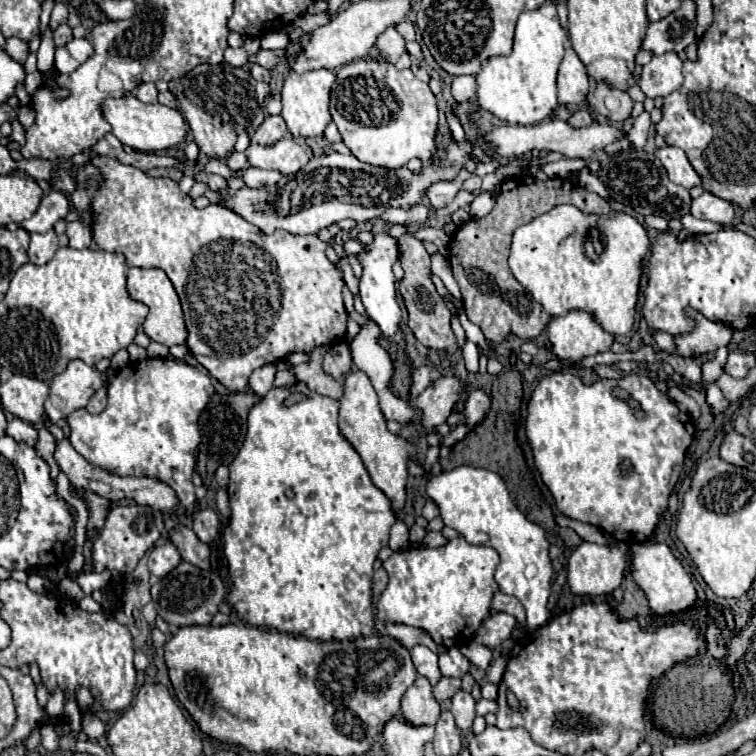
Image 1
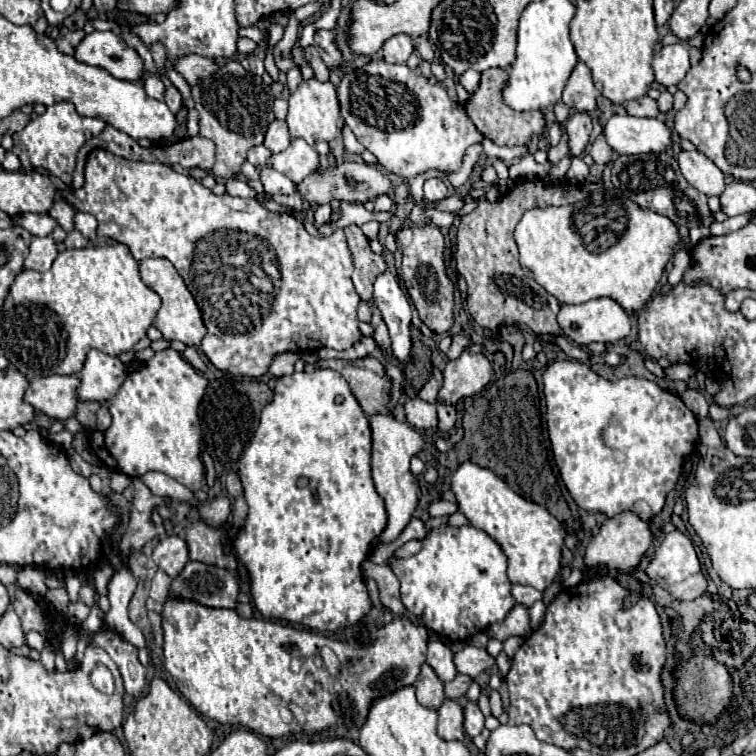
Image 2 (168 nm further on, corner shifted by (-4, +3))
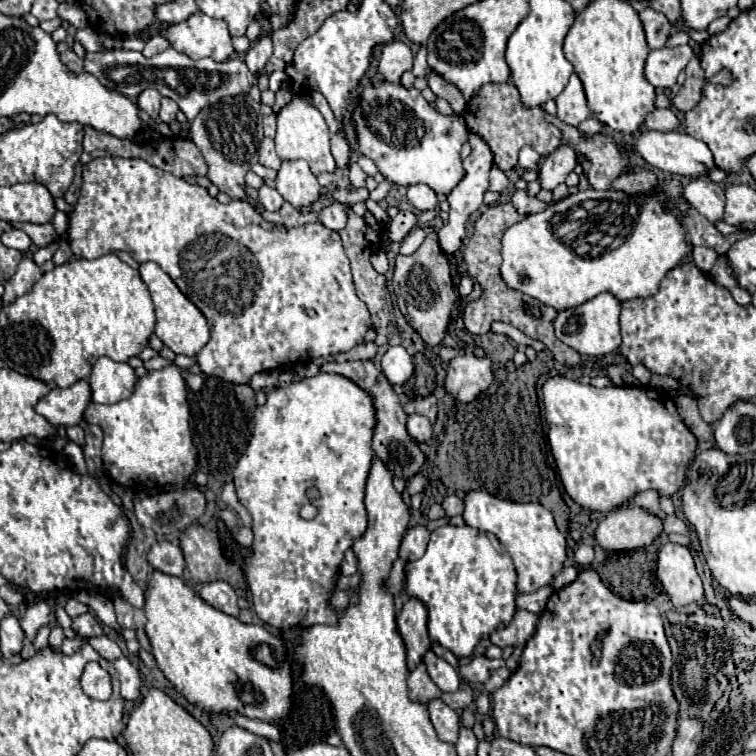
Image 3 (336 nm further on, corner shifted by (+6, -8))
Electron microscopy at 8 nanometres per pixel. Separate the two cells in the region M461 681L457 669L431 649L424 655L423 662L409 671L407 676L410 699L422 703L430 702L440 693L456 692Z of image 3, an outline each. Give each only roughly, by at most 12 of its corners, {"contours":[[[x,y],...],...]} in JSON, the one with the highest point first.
{"contours":[[[429,650],[423,658],[440,693],[456,692],[457,669]],[[424,661],[409,671],[412,701],[427,703],[440,694]]]}

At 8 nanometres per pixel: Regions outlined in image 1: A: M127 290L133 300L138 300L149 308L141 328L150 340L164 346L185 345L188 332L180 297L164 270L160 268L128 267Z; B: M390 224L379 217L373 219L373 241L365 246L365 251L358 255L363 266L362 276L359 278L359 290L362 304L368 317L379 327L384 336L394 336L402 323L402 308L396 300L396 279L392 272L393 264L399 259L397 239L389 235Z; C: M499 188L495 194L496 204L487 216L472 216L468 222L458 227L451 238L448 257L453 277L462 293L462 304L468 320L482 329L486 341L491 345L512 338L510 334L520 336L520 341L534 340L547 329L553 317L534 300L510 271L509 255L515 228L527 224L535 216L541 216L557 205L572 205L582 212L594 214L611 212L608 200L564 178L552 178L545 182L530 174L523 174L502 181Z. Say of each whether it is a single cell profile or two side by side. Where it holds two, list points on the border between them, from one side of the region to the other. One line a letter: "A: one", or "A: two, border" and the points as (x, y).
A: one
B: one
C: one

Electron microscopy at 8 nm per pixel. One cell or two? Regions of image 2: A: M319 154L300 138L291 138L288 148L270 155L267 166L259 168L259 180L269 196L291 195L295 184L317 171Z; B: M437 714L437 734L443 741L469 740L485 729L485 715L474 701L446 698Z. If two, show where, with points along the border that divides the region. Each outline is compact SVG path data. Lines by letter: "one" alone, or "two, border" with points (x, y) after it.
A: two, border (267, 166), (272, 166), (294, 184)
B: two, border (463, 703), (462, 724), (467, 738)

